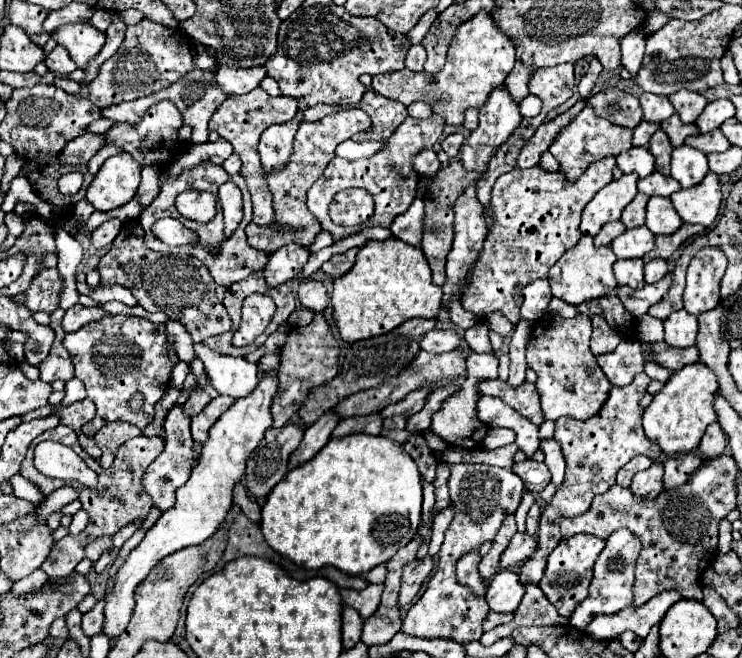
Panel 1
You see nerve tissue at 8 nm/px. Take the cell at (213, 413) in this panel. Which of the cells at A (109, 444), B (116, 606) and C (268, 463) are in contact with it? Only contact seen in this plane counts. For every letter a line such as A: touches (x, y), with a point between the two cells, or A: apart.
A: apart
B: touches (216, 421)
C: apart

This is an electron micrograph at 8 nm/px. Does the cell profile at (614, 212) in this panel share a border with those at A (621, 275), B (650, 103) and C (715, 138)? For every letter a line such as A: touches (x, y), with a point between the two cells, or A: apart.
A: apart
B: apart
C: apart

